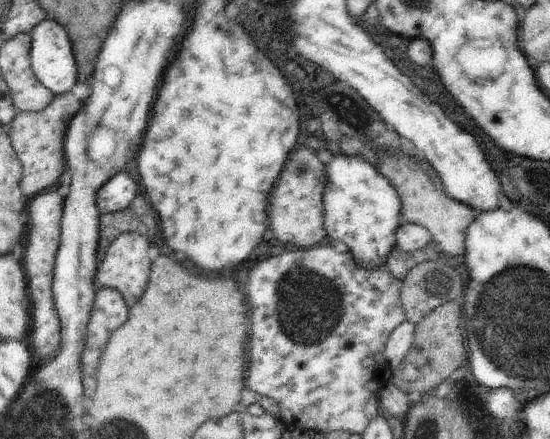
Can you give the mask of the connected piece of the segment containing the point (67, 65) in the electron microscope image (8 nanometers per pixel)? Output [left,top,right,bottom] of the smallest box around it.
[30,17,78,95]

